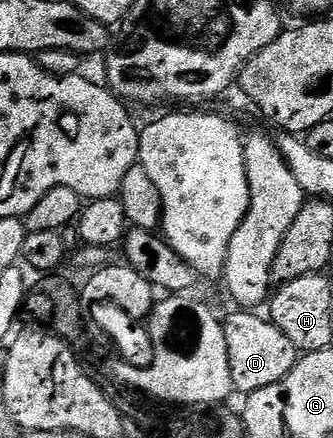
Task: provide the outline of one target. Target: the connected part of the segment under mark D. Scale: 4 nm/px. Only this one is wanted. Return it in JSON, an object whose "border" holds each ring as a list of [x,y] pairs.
{"border":[[[236,312],[240,314],[232,314],[229,318],[223,319],[224,335],[226,336],[226,352],[230,360],[230,376],[232,377],[232,389],[241,395],[247,396],[258,392],[258,388],[270,388],[270,384],[278,384],[278,380],[282,380],[289,372],[296,367],[298,351],[294,348],[294,344],[290,344],[290,340],[286,340],[286,336],[282,336],[282,332],[267,317],[259,318],[256,312]]]}

